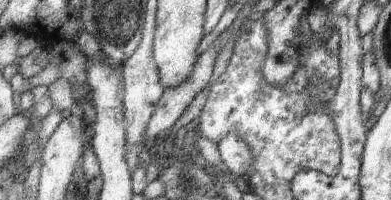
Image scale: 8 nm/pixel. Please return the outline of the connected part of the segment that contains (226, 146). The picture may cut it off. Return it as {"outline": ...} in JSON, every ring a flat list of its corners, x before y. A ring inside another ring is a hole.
{"outline":[[235,133,227,135,218,144,218,150,224,165,233,175,248,175,255,163,254,152,251,147]]}

